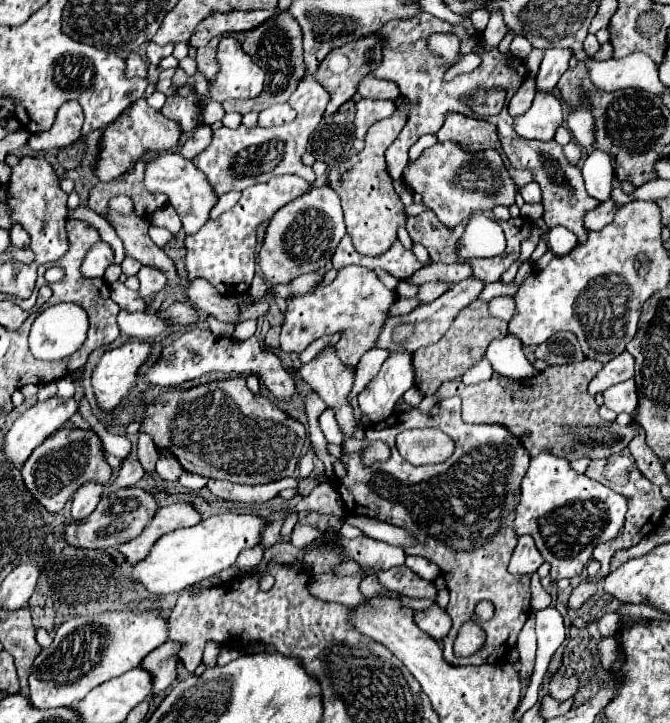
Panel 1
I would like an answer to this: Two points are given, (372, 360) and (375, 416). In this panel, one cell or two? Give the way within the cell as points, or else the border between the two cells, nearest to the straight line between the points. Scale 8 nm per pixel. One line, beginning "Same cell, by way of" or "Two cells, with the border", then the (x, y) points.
Two cells, with the border (357, 396), (360, 392), (364, 391), (368, 382), (378, 374), (382, 364), (391, 353)

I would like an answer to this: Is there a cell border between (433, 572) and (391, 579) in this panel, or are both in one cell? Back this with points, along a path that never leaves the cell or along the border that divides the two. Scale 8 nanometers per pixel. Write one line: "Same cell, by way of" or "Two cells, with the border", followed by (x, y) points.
Two cells, with the border (405, 565), (412, 572), (415, 572), (418, 576), (420, 576), (420, 578), (423, 578), (423, 580), (427, 580), (428, 582), (434, 583)

